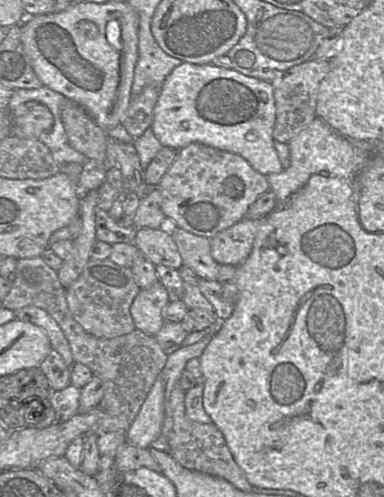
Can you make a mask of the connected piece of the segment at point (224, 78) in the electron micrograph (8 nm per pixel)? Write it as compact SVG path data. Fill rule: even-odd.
M182 62L160 87L151 128L164 147L179 150L190 143L201 143L242 156L266 176L283 170L274 147L275 118L270 81L246 76L232 68Z

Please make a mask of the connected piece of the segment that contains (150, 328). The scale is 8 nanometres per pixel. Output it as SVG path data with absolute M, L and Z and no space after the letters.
M160 281L150 288L141 289L130 307L136 329L154 336L165 323L161 311L168 302L168 293Z

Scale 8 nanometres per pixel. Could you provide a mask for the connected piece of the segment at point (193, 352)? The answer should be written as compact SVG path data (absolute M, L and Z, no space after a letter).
M217 319L208 328L210 332L203 339L194 344L182 346L177 351L168 355L166 365L160 373L160 376L165 383L165 418L162 425L162 430L167 417L167 401L170 401L172 390L177 384L179 384L186 363L192 358L199 358L216 332L221 329L219 319Z

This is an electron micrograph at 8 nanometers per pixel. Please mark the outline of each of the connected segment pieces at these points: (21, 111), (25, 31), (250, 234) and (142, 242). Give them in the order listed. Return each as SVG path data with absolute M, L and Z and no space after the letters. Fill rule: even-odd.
M28 101L11 111L11 133L18 138L39 138L39 136L51 130L54 123L52 112L47 106L36 101Z
M76 1L67 9L29 16L21 27L21 42L28 60L43 86L82 106L105 132L121 125L129 107L131 86L138 60L139 16L127 1L105 3Z
M242 219L210 238L211 254L218 264L239 266L250 255L259 219Z
M140 228L134 245L156 266L180 269L182 257L171 234L162 229Z

